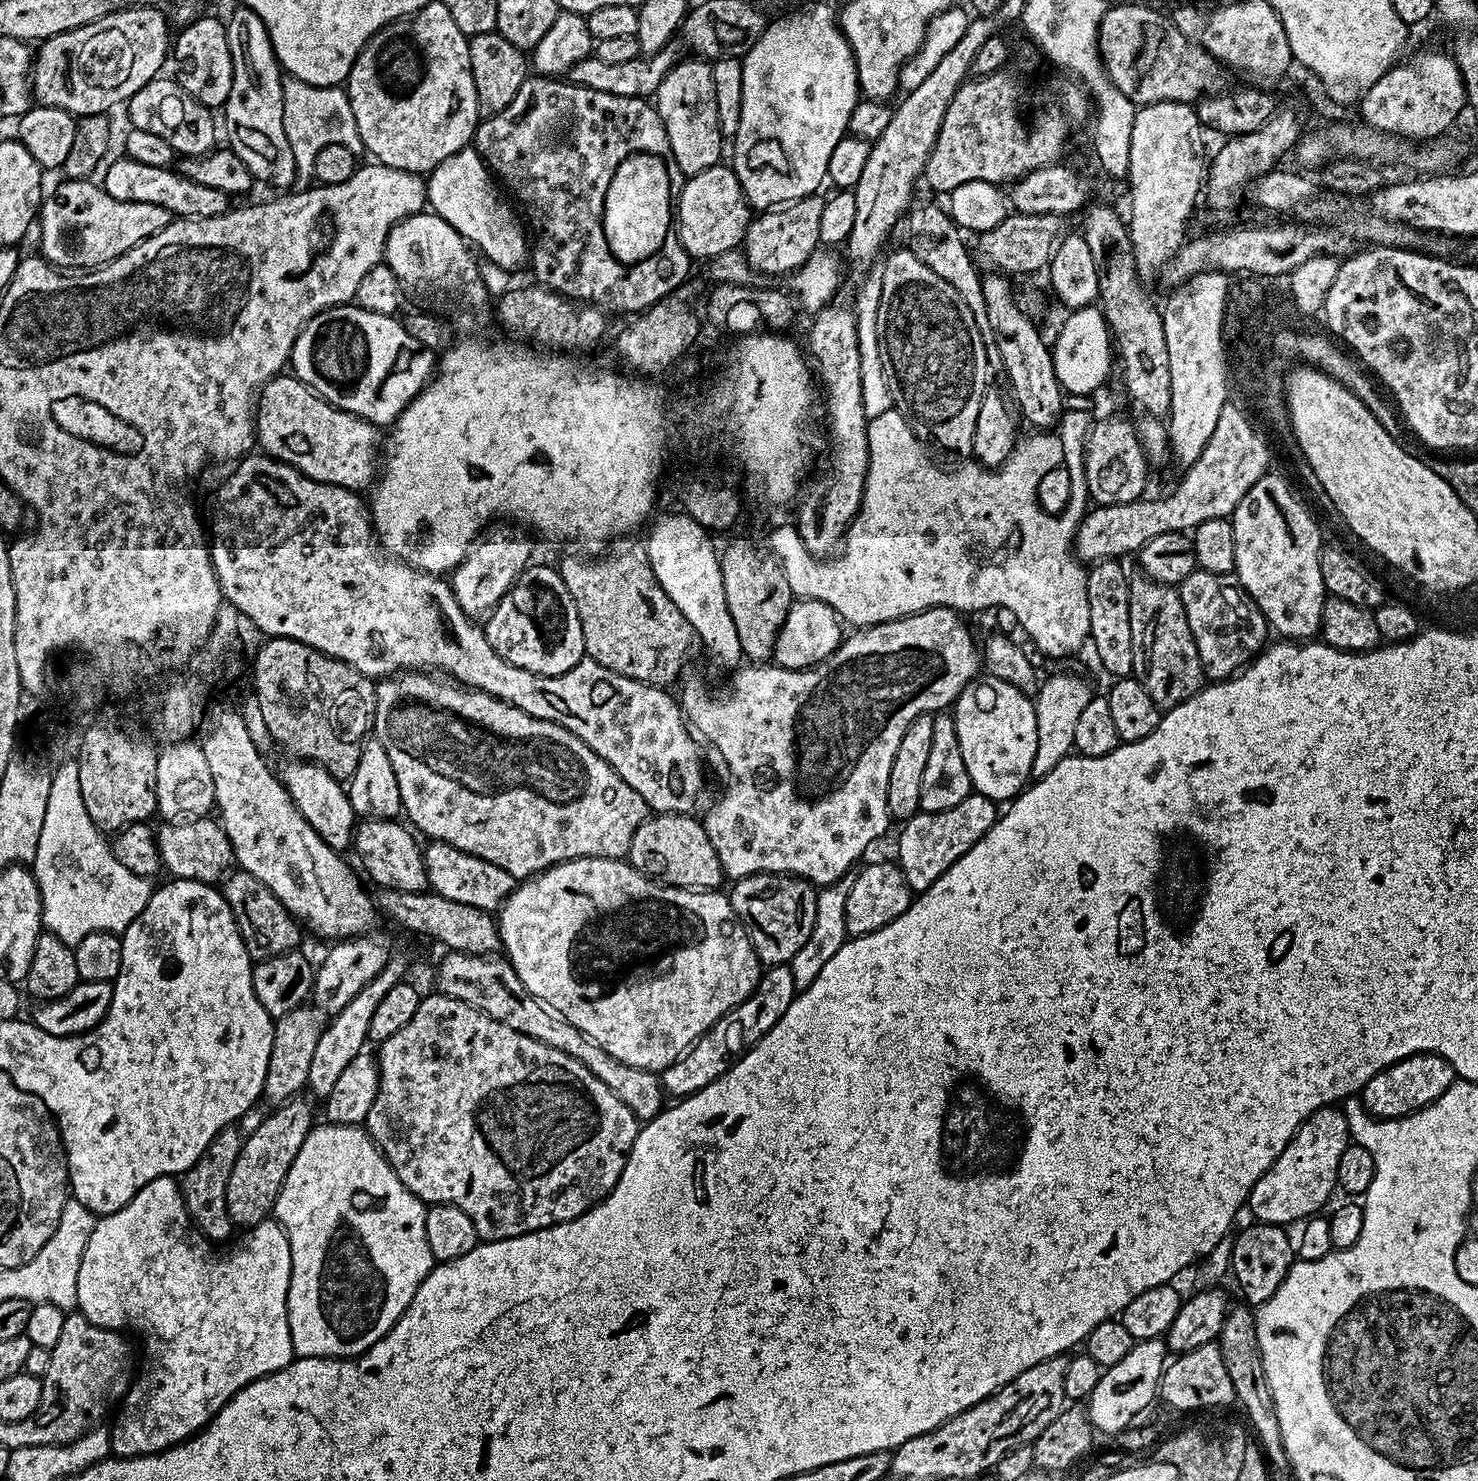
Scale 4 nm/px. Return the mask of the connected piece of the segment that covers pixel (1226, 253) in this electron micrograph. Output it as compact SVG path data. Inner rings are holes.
M1264 224L1258 228L1232 228L1221 236L1200 236L1197 240L1189 239L1169 260L1162 273L1162 280L1171 286L1179 286L1191 276L1209 270L1219 270L1225 274L1232 272L1253 272L1256 276L1287 277L1295 268L1302 266L1302 262L1309 261L1315 256L1334 256L1344 258L1353 251L1354 243L1351 235L1339 232L1336 228L1279 228L1276 224Z

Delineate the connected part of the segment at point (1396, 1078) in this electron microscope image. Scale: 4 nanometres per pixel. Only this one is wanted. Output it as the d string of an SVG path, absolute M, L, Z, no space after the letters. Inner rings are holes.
M1415 1052L1405 1060L1394 1062L1390 1067L1383 1068L1362 1089L1364 1110L1381 1120L1397 1120L1400 1116L1408 1116L1419 1108L1432 1104L1458 1077L1452 1069L1452 1063L1439 1056L1437 1052Z

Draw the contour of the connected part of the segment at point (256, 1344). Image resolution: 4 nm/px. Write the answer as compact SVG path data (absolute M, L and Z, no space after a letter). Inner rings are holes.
M159 1176L154 1178L146 1186L142 1186L142 1190L138 1190L138 1194L134 1194L134 1198L130 1198L130 1202L126 1206L122 1206L116 1212L109 1212L101 1215L96 1221L94 1230L90 1234L90 1242L86 1242L86 1250L82 1250L82 1266L78 1266L78 1294L76 1295L76 1308L81 1312L88 1321L99 1328L110 1328L113 1330L125 1330L129 1328L132 1332L137 1332L140 1335L140 1340L144 1343L144 1369L135 1373L134 1379L129 1383L127 1392L123 1393L120 1404L120 1413L116 1416L116 1421L110 1424L111 1431L111 1451L117 1457L123 1458L126 1456L149 1456L152 1452L165 1452L167 1448L172 1448L176 1444L183 1444L186 1440L191 1440L201 1430L208 1427L213 1418L220 1413L222 1406L226 1406L234 1398L234 1394L238 1394L247 1384L253 1384L256 1380L261 1380L264 1376L270 1376L273 1372L280 1371L287 1364L291 1364L294 1359L292 1350L292 1339L290 1338L290 1326L288 1325L288 1291L290 1290L290 1274L292 1273L292 1259L290 1258L290 1242L288 1235L284 1232L284 1227L275 1219L269 1218L263 1220L261 1224L253 1224L247 1229L248 1232L244 1236L244 1241L241 1244L236 1244L233 1248L228 1248L225 1252L219 1252L219 1247L214 1246L213 1241L209 1240L199 1228L194 1226L194 1221L188 1214L187 1207L184 1203L184 1193L181 1185L177 1183L173 1177Z

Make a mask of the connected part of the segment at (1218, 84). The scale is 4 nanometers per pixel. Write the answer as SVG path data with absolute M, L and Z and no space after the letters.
M1144 4L1111 5L1100 23L1098 42L1112 84L1137 106L1160 101L1194 104L1225 87L1219 60L1182 34L1171 17Z

